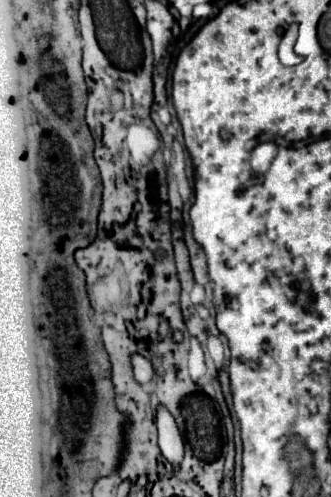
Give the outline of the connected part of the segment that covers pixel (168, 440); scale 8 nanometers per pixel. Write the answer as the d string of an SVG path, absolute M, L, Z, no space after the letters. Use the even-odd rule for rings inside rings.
M156 407L156 427L158 430L158 447L162 455L168 459L174 471L178 471L180 461L184 457L184 441L176 427L174 417L164 407Z

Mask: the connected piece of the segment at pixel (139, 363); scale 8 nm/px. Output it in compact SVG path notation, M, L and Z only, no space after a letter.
M132 355L132 367L134 367L134 379L142 385L154 377L154 369L152 369L150 361L144 359L142 355Z

